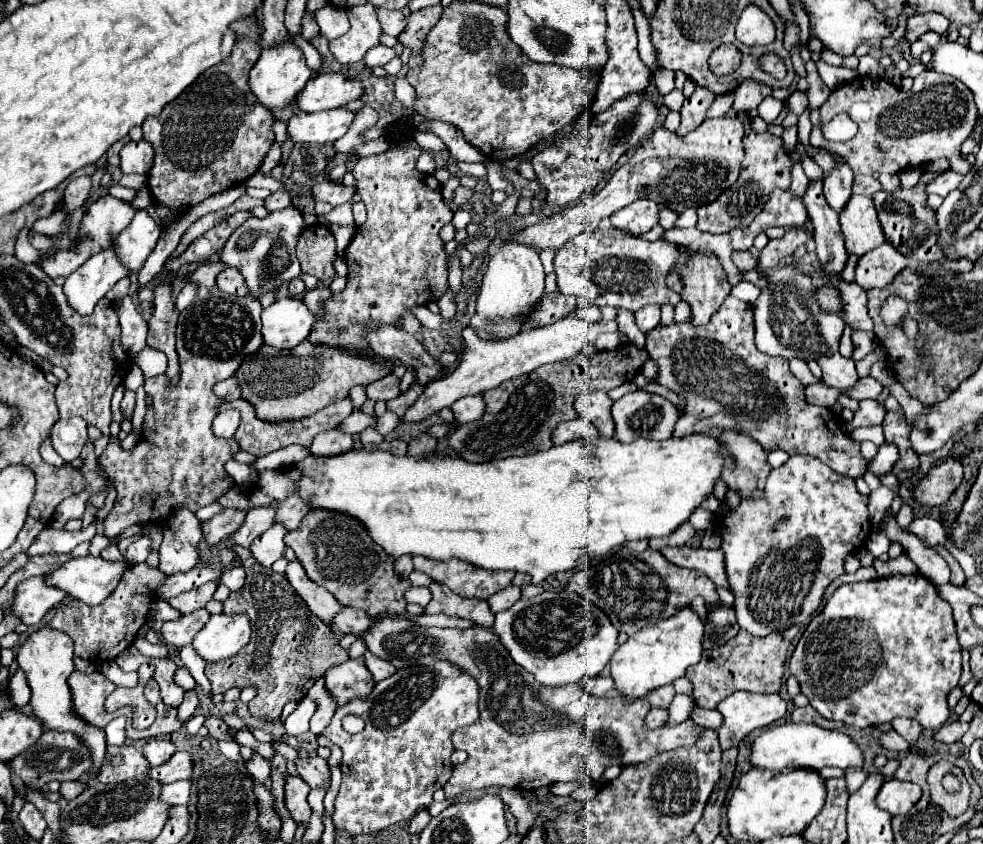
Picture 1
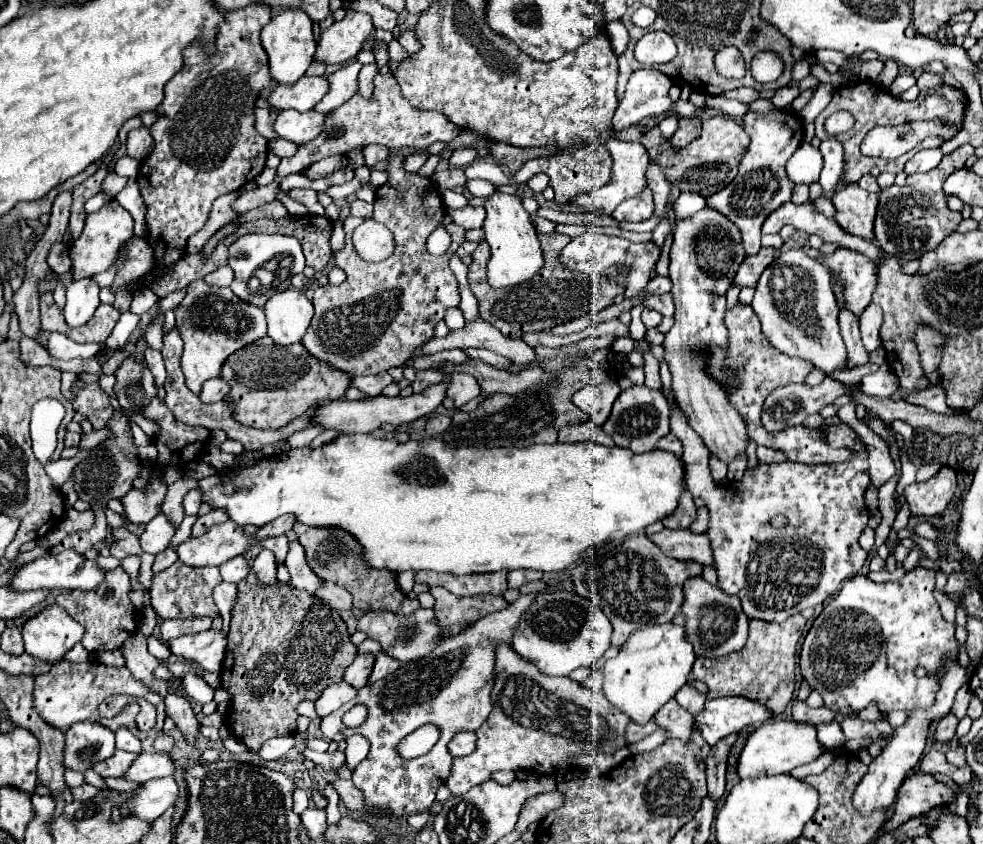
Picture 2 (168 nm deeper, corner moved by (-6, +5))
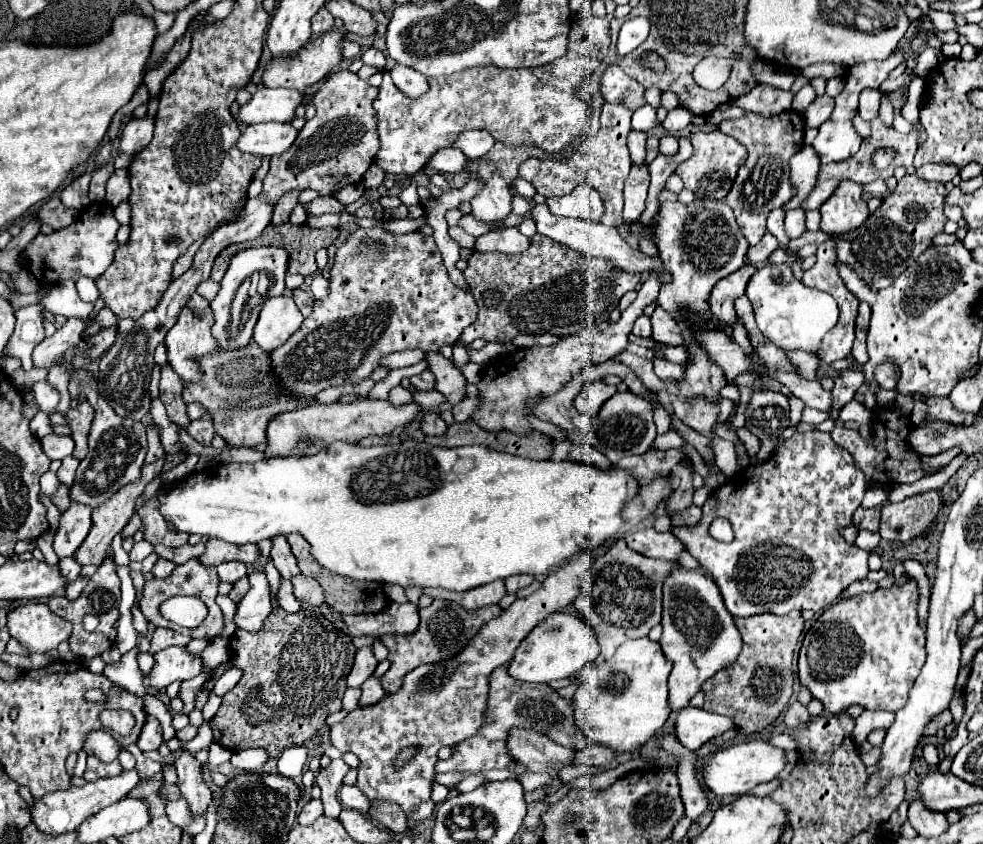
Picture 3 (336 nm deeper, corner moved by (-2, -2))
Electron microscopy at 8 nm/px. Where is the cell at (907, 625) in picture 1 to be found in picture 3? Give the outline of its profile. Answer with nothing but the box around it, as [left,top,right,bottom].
[799,579,925,713]

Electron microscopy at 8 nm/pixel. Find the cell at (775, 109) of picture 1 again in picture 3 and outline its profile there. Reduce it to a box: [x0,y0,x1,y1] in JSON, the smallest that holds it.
[731,85,793,117]

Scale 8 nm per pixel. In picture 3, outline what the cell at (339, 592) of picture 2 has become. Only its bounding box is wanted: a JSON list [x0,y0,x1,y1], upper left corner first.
[291,575,325,605]

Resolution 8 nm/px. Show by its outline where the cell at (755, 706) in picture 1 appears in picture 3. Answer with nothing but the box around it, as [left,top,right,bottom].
[675,707,733,751]

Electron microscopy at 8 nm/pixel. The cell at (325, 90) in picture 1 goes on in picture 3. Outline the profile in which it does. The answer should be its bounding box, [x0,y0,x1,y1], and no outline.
[235,89,301,125]

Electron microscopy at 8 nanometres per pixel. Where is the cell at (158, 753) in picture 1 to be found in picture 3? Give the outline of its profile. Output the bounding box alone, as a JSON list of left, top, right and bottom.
[137,713,163,751]

